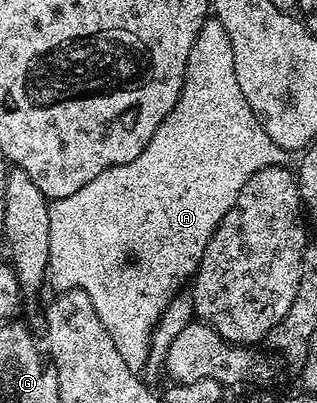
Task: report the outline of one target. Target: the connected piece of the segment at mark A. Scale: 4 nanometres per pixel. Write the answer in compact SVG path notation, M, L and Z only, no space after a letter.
M208 20L199 32L195 46L189 51L189 63L185 71L185 83L181 95L177 99L173 111L161 123L161 127L157 127L153 139L149 139L145 151L141 151L141 155L137 155L137 159L133 159L133 163L125 163L101 171L101 175L97 175L97 179L89 179L89 183L85 183L85 187L81 187L81 191L73 191L73 195L69 195L65 199L50 202L49 267L47 268L50 284L55 284L56 290L59 291L68 289L85 291L89 295L89 299L93 299L93 307L97 307L97 315L101 319L101 323L105 323L105 327L110 331L113 343L117 343L117 351L121 351L121 359L125 359L125 367L129 367L129 371L142 374L148 368L147 360L155 325L174 297L180 296L182 289L179 288L183 284L186 286L194 278L195 271L199 268L203 258L203 252L211 236L215 234L215 228L219 226L221 219L225 219L225 215L233 207L233 203L237 203L237 195L241 191L241 187L245 187L245 183L249 183L249 179L253 179L253 175L257 175L257 171L261 171L265 167L287 165L289 161L287 157L289 157L288 150L282 149L277 143L273 143L273 139L269 139L259 117L249 107L249 103L241 91L241 83L237 83L237 71L233 71L233 43L229 43L229 35L225 31L225 27L221 27L219 21Z

